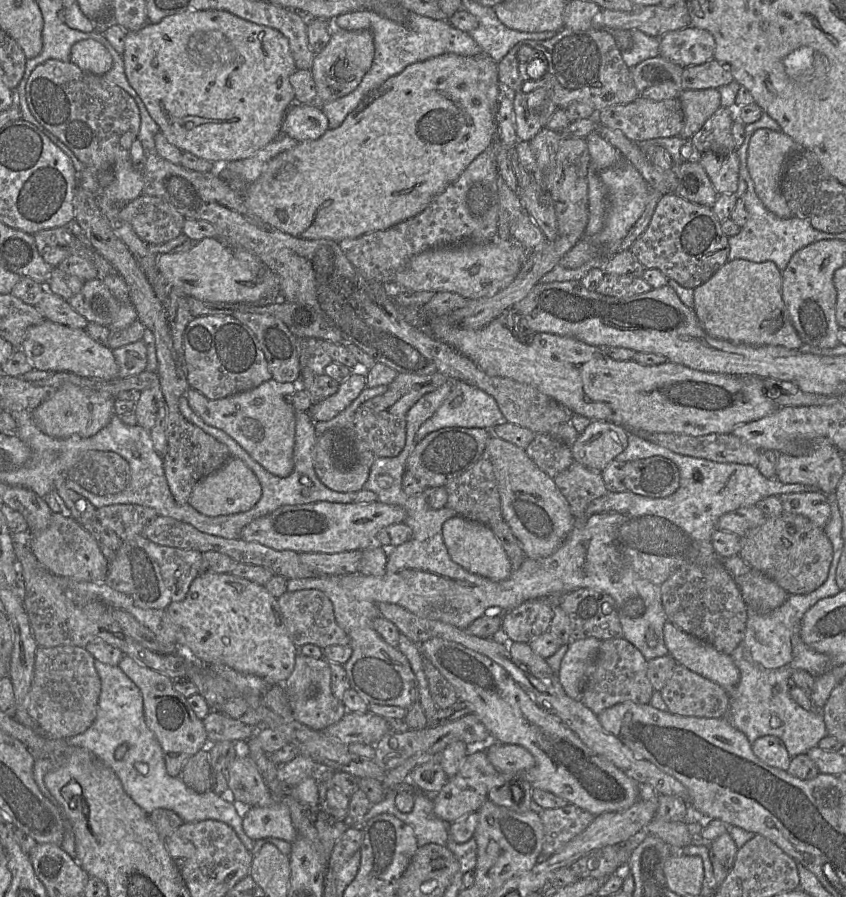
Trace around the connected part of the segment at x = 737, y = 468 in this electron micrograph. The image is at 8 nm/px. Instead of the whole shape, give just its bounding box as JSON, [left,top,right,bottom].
[287,433,812,710]

